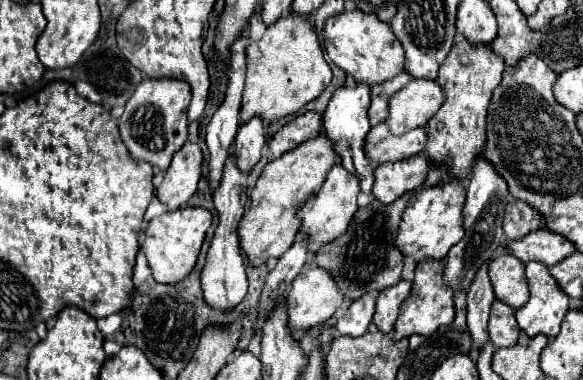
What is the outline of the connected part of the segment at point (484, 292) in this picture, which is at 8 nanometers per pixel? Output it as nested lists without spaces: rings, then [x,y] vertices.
[[[483,263],[483,267],[477,271],[467,293],[467,327],[473,335],[475,349],[481,349],[481,343],[487,343],[489,339],[487,323],[489,323],[491,305],[495,301],[493,285],[491,279],[487,277],[487,269],[489,269],[487,265],[489,263]]]

